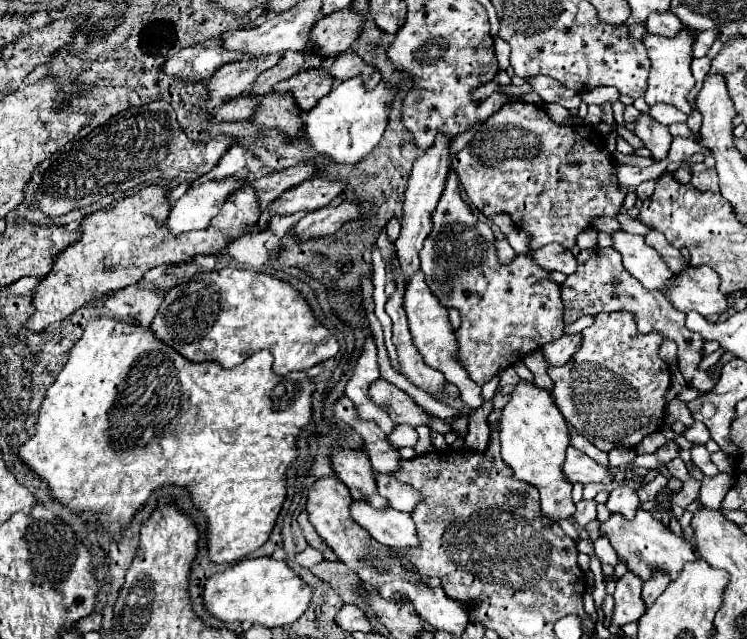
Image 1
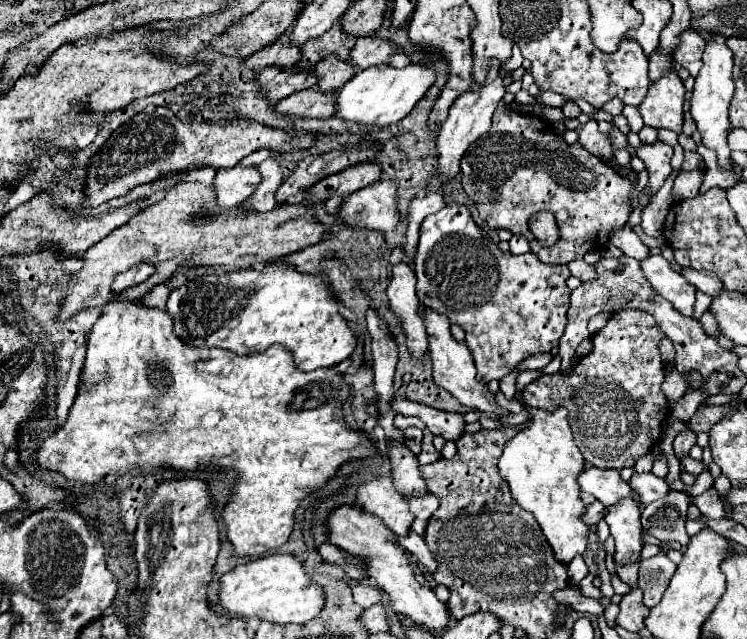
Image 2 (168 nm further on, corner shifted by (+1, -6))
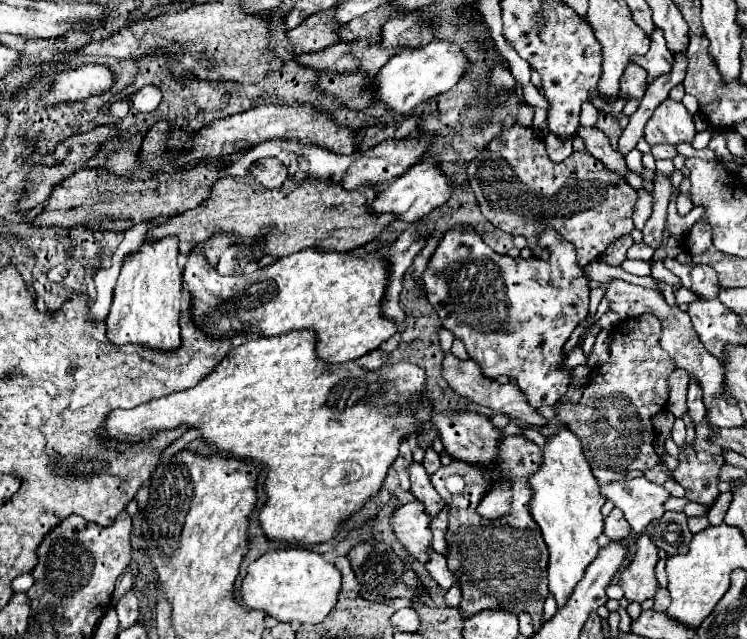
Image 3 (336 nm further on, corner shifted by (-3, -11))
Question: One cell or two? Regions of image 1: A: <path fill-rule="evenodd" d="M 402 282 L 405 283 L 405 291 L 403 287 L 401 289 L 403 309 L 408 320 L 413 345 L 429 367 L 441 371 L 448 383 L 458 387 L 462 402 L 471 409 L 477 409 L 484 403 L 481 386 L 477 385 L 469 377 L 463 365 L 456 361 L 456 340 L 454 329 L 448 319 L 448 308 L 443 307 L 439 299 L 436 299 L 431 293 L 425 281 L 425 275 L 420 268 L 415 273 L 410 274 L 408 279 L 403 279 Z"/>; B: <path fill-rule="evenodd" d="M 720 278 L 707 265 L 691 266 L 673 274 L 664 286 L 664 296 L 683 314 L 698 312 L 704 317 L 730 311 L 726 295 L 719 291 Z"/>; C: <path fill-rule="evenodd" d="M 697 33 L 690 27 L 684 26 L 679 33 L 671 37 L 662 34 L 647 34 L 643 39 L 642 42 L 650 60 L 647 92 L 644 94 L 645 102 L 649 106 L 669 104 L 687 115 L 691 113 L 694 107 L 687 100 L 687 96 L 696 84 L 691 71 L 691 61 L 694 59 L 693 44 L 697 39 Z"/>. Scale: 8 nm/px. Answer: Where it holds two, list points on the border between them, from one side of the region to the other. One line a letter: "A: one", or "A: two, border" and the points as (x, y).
A: one
B: one
C: one

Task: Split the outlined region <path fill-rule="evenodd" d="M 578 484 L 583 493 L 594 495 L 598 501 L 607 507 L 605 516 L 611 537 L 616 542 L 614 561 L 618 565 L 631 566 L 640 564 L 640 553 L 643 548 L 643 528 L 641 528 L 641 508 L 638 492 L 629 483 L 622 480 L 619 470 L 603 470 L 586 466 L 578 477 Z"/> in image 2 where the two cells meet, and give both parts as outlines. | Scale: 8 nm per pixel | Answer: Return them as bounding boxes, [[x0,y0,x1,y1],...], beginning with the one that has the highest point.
[[577,466,640,508],[605,498,643,565]]

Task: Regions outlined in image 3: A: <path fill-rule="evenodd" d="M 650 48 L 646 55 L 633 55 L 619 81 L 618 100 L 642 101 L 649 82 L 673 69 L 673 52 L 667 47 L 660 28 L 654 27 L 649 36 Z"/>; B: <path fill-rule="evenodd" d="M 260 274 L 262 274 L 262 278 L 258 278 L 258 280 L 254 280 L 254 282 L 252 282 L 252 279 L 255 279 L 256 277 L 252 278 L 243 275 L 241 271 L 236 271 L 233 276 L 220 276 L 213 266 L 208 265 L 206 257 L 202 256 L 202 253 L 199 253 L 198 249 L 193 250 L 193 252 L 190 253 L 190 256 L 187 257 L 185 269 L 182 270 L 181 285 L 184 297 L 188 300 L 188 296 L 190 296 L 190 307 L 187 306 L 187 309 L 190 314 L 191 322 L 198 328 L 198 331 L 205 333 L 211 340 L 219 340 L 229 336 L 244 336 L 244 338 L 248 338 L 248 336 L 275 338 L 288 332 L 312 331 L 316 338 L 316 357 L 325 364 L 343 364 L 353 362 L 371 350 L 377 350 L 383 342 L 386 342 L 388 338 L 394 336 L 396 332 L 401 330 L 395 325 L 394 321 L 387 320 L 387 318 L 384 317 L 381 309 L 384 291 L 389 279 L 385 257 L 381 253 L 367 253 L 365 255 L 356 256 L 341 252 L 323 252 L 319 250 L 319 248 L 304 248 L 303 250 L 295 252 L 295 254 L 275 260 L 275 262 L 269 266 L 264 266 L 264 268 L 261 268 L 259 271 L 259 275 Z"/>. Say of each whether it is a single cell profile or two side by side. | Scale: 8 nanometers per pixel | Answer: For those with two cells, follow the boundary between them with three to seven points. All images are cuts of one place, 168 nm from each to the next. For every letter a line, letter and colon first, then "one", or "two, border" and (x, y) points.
A: two, border (631, 62), (636, 63), (646, 73), (647, 83)
B: one

